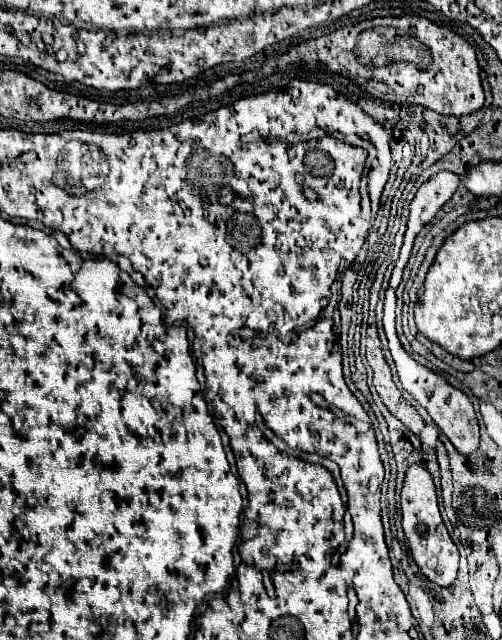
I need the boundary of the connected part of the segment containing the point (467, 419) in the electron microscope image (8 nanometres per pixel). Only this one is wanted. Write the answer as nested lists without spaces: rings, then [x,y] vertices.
[[[387,289],[385,295],[385,315],[383,315],[383,327],[385,327],[385,335],[389,341],[389,351],[393,355],[393,361],[397,365],[397,373],[401,379],[401,385],[405,385],[405,391],[421,405],[427,409],[427,413],[431,415],[431,419],[439,425],[439,429],[445,433],[445,437],[455,445],[455,449],[463,455],[473,453],[479,447],[479,423],[475,417],[475,409],[473,403],[469,401],[469,397],[451,387],[441,375],[429,371],[427,367],[419,365],[415,359],[409,357],[409,353],[401,347],[397,333],[395,333],[395,289]]]

